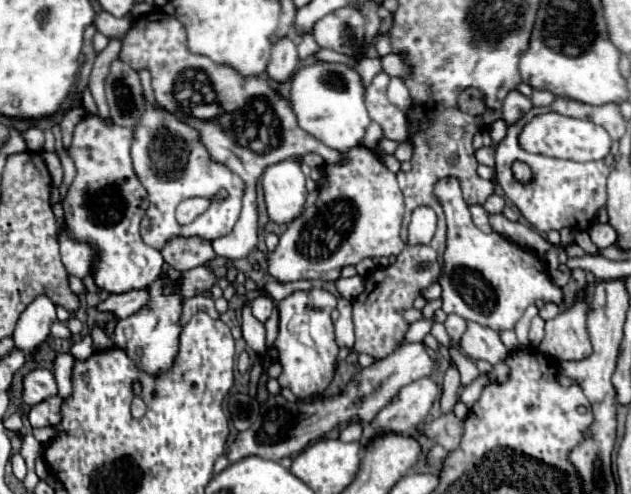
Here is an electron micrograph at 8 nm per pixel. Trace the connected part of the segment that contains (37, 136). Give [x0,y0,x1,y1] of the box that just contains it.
[21,126,43,152]

